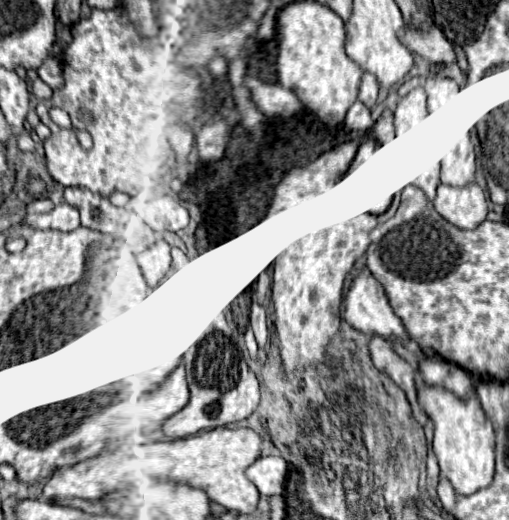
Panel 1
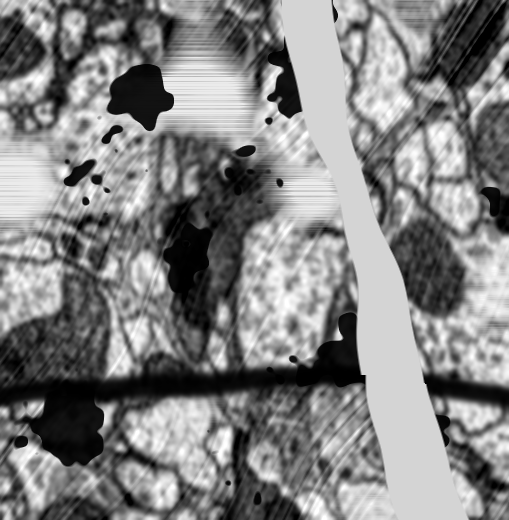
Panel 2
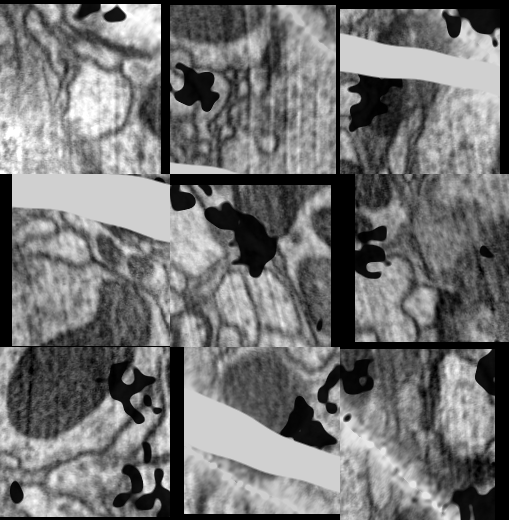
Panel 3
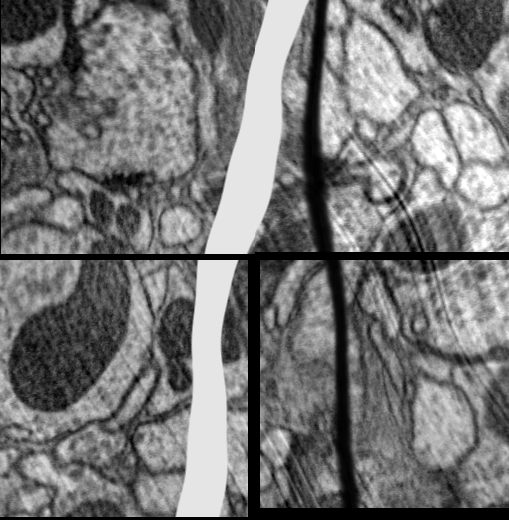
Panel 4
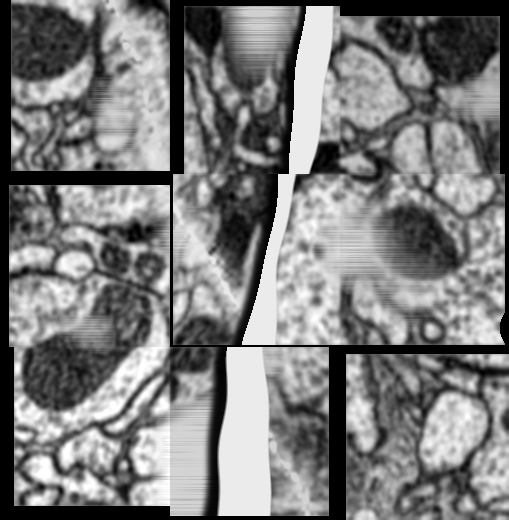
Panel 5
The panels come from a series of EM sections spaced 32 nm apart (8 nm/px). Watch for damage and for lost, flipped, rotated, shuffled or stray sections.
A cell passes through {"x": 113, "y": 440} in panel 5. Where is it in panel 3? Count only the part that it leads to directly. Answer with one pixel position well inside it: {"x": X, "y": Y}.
{"x": 91, "y": 476}

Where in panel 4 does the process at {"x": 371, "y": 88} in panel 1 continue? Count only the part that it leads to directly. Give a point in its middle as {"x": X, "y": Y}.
{"x": 368, "y": 130}

